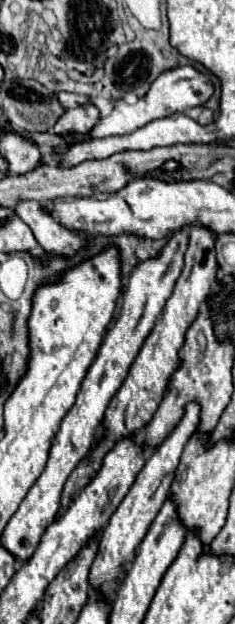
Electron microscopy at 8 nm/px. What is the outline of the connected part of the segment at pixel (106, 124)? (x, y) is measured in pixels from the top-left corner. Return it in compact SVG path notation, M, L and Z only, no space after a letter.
M182 66L182 68L174 68L174 70L168 70L168 72L162 72L158 76L158 80L152 84L150 92L146 94L146 98L138 100L134 106L126 104L124 100L118 100L114 104L114 110L110 116L102 118L96 128L90 132L88 138L108 138L108 136L122 136L122 134L130 134L142 126L146 126L148 122L156 120L156 118L164 118L168 112L174 112L174 110L180 110L180 112L186 112L188 108L194 108L194 106L200 106L204 104L210 96L214 94L214 86L212 82L200 74L198 70L194 70L192 66Z

